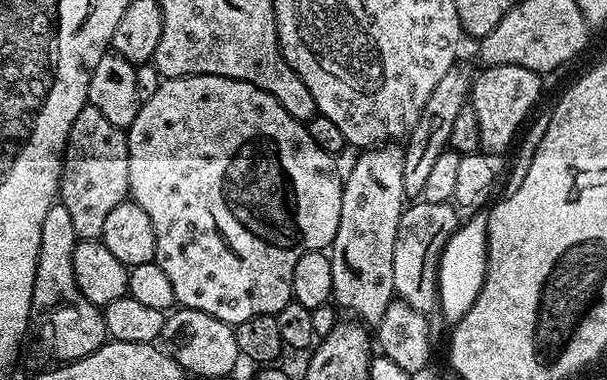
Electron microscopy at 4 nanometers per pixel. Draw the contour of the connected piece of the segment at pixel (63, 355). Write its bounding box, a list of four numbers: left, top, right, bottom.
[30,202,108,363]

